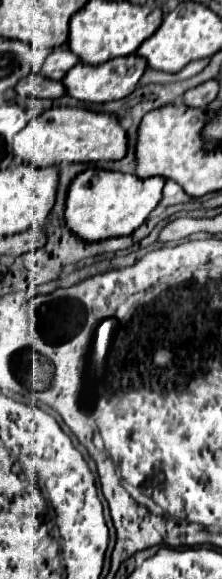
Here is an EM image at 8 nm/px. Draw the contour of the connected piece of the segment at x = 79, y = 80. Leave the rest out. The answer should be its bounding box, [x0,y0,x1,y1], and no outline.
[63,54,147,102]

